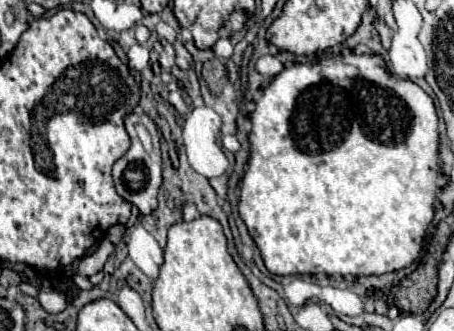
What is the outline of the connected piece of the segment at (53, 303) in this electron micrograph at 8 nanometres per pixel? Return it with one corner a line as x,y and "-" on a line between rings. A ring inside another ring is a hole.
41,290
39,292
39,302
47,312
61,312
67,306
67,296
57,290

